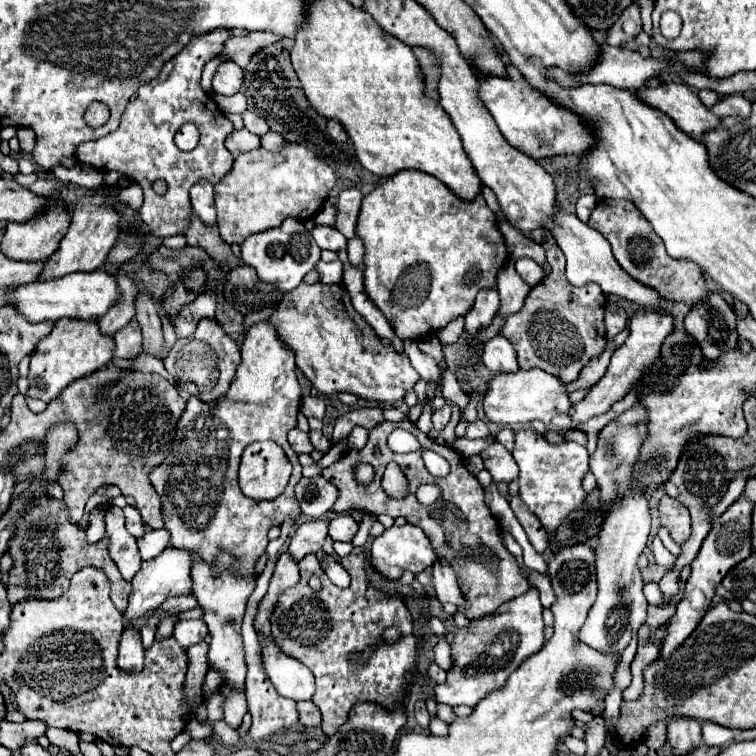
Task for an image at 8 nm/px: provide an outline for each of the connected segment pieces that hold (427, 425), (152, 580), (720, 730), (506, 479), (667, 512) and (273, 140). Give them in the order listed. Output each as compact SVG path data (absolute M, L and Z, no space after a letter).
M430 403L426 404L425 407L423 408L423 413L419 417L416 426L417 428L422 431L425 434L428 434L431 429L433 428L432 421L431 421L431 405Z
M167 547L161 555L157 555L151 561L145 561L139 569L139 573L133 577L131 595L129 595L129 607L123 613L125 627L131 627L147 617L147 613L155 611L167 597L175 595L191 595L191 563L197 559L193 551L183 551L175 547Z
M703 721L701 727L703 727L703 743L709 745L709 747L733 741L735 735L737 735L733 729L725 729L725 727L721 727L717 723L711 723L711 721Z
M493 443L489 449L485 449L481 453L483 461L485 461L485 469L491 473L493 481L497 483L511 483L513 479L517 479L517 463L513 459L513 455L509 451L505 451L505 447L501 447L501 443Z
M663 495L663 499L659 501L659 513L661 513L661 525L667 525L671 531L671 539L677 545L685 543L691 535L691 517L687 507Z
M267 133L265 137L261 137L261 143L263 143L263 147L267 149L267 151L273 151L273 153L277 153L277 151L281 151L283 147L285 147L285 139L283 139L283 135L279 135L279 133Z

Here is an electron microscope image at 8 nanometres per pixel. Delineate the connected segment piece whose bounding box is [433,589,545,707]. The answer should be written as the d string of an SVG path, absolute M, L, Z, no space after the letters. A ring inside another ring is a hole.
M529 589L521 597L503 603L497 611L471 619L467 627L461 627L451 641L453 667L447 671L447 681L433 687L435 701L451 707L475 707L487 693L503 689L509 675L519 667L521 659L537 653L545 643L541 611L543 607L537 589Z

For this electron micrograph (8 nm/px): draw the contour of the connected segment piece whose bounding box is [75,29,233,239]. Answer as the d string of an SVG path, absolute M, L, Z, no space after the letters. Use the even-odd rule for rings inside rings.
M221 29L191 39L185 49L181 49L173 59L169 59L169 63L165 63L157 79L141 85L139 91L135 91L117 131L101 137L99 141L77 145L75 157L81 163L91 165L99 171L119 171L141 185L145 201L139 217L149 227L149 233L155 237L163 239L169 235L185 233L189 229L193 213L189 189L201 179L217 185L233 167L233 155L225 147L225 139L233 131L233 123L223 113L221 125L217 123L219 109L215 101L211 101L211 95L207 95L199 83L203 65L207 63L207 59L213 59L217 51L221 51L227 37L229 31ZM185 123L195 123L201 133L199 145L193 151L181 151L173 141L177 129ZM155 179L167 181L169 189L165 195L157 195L151 191L151 183Z

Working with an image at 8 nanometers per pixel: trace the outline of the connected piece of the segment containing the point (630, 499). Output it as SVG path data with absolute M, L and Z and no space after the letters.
M637 401L631 409L607 423L599 431L597 449L591 455L591 473L601 489L603 525L595 545L595 571L597 571L597 601L589 611L585 625L579 631L579 639L599 651L623 651L633 633L645 625L647 599L643 595L641 569L637 565L639 555L647 545L651 531L651 507L643 487L633 487L633 469L639 457L641 443L647 435L647 411Z

